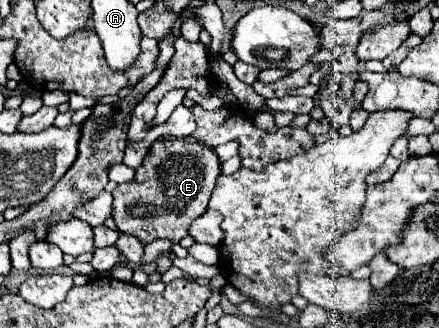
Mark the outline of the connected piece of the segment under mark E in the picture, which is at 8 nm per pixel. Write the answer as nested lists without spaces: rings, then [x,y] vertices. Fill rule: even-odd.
[[[160,137],[152,143],[148,157],[136,169],[136,177],[130,183],[118,185],[112,191],[112,217],[122,233],[134,235],[142,245],[156,239],[170,239],[178,243],[188,235],[190,223],[200,217],[206,207],[216,179],[220,175],[220,159],[208,145],[196,145],[196,141],[184,141],[174,137]]]

